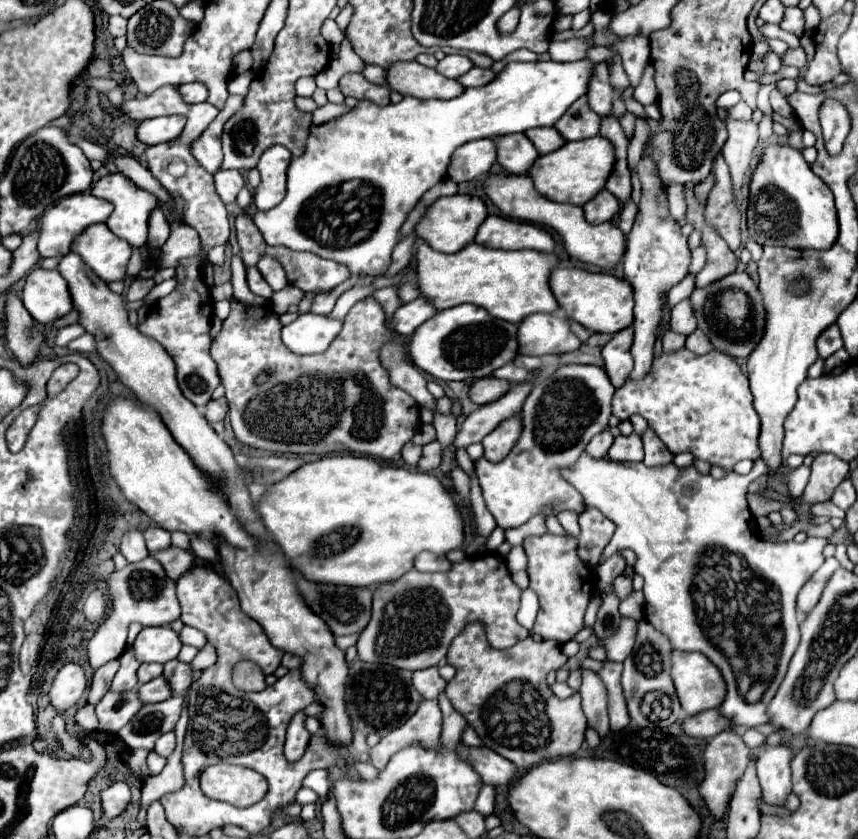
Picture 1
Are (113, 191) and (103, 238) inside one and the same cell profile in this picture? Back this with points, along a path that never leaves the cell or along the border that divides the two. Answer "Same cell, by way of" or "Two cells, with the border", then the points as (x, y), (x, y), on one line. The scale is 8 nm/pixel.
Two cells, with the border (106, 223), (106, 226), (118, 238), (126, 240), (133, 247)

